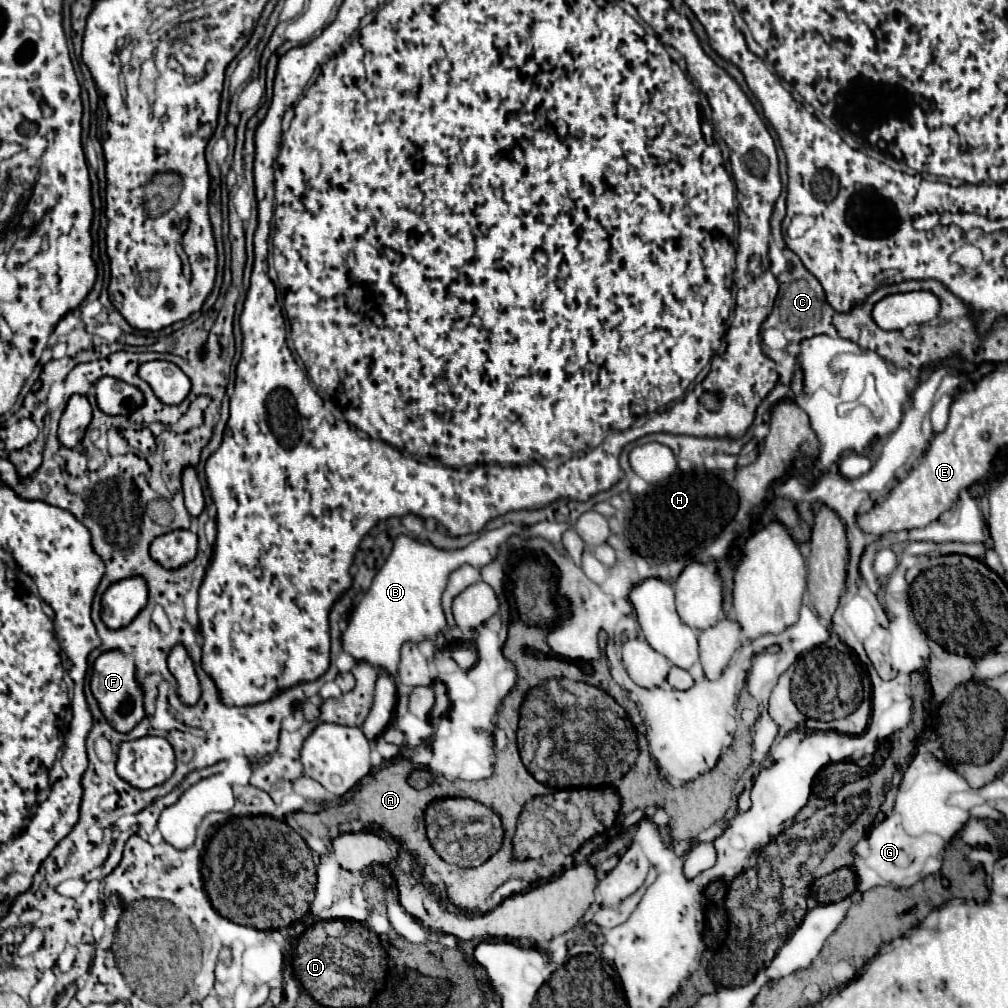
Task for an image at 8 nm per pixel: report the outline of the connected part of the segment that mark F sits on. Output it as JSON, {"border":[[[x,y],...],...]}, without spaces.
{"border":[[[104,652],[94,664],[92,670],[92,680],[90,680],[90,690],[94,698],[98,700],[98,706],[102,714],[106,716],[108,724],[116,728],[122,734],[128,734],[142,718],[144,718],[144,708],[142,708],[142,690],[138,688],[134,680],[134,664],[124,652]]]}

